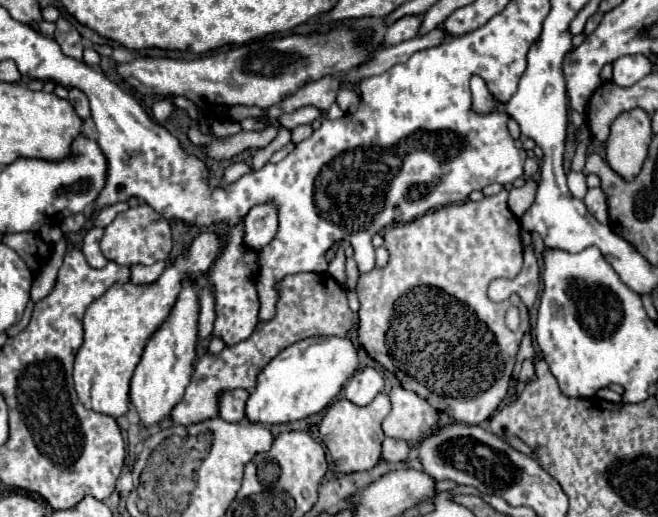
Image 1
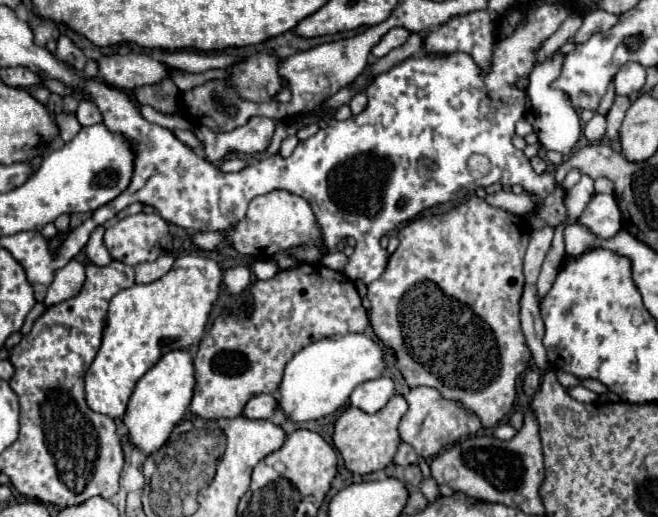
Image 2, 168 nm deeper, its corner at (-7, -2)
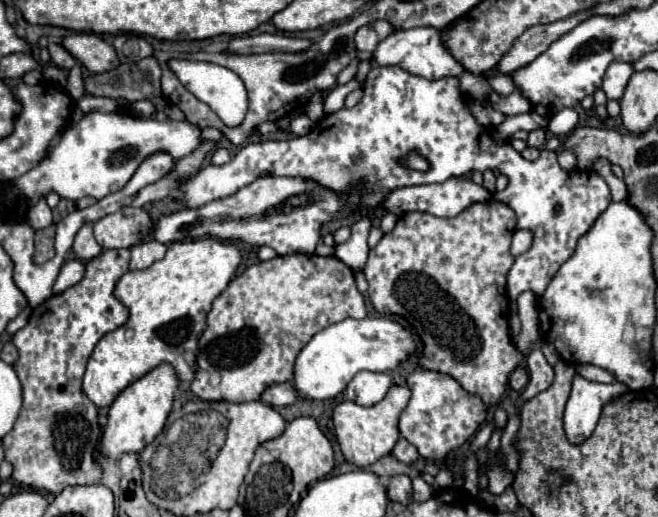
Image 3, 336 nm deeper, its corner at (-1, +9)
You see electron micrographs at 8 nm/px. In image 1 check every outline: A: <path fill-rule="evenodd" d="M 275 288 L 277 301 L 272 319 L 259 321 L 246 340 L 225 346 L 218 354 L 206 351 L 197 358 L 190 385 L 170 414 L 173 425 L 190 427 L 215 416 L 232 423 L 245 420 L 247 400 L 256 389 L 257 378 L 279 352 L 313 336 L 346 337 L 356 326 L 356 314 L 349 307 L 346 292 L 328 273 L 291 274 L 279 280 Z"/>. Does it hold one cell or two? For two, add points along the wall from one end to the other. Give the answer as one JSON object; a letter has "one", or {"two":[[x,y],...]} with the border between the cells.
{"A":{"two":[[249,393],[243,388],[226,391],[218,400],[219,415]]}}

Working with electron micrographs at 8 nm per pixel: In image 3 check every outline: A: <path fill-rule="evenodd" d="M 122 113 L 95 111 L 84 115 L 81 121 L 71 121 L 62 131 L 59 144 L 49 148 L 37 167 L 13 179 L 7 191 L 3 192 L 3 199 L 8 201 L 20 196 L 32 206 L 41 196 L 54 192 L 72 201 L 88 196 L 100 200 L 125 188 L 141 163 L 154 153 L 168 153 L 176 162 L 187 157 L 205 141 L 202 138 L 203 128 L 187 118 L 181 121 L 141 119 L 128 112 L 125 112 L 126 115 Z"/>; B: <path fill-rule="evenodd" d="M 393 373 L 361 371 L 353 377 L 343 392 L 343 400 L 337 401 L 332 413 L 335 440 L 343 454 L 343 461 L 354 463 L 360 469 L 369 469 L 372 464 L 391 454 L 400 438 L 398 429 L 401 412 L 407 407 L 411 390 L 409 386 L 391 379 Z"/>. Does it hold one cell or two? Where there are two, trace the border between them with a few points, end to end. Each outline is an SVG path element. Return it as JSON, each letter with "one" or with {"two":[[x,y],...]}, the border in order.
{"A":"one","B":{"two":[[396,382],[388,389],[382,399],[370,406],[364,406],[352,400],[343,399]]}}

